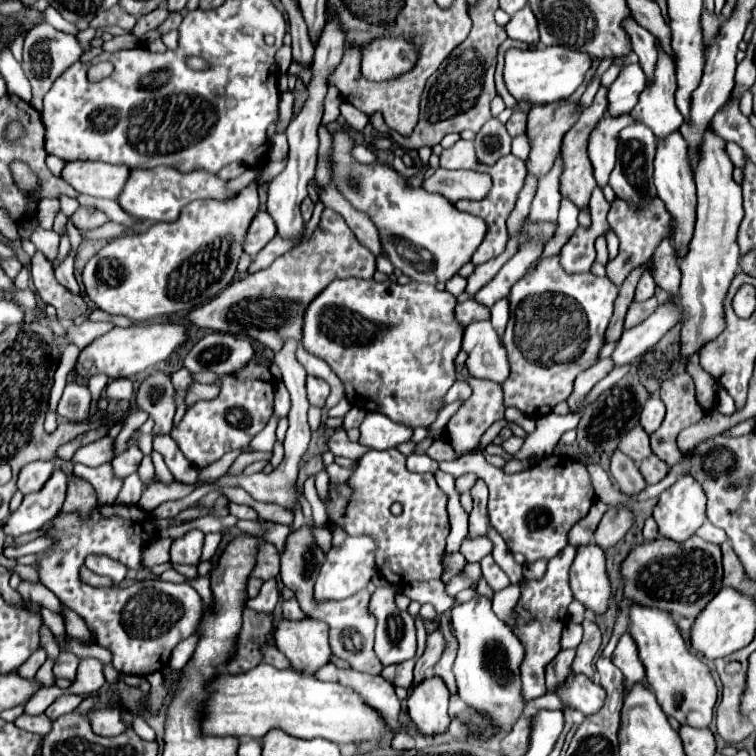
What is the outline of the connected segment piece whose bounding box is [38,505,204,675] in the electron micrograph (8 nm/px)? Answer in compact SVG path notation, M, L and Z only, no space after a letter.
M112 505L96 507L88 521L80 521L76 513L64 517L60 515L54 519L50 535L58 537L60 543L40 555L40 581L62 601L62 605L86 621L100 647L112 651L112 663L116 671L130 675L148 675L152 671L160 671L166 667L178 641L196 633L204 613L204 603L190 585L148 579L128 589L118 585L96 589L82 583L78 577L78 569L88 553L106 553L112 559L126 559L126 565L142 565L140 551L144 549L144 543L154 539L154 525L148 513L136 505Z

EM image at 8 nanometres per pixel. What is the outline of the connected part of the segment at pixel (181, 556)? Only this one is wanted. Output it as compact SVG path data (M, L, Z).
M200 529L188 531L184 537L180 537L172 543L170 559L174 563L194 563L194 565L198 565L200 553L202 553L202 541L204 541L204 533Z

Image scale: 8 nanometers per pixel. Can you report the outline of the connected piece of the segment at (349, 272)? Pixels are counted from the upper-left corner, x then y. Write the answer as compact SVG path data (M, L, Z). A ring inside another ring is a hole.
M324 209L320 225L310 241L302 241L300 247L296 247L292 253L286 253L278 257L270 267L260 269L240 281L234 281L228 285L216 299L202 305L200 309L190 313L190 319L198 327L216 329L222 333L234 333L234 335L246 335L252 337L272 351L278 351L280 345L292 337L298 341L298 361L304 365L308 375L320 377L330 385L330 397L326 401L324 409L334 407L344 397L344 385L332 373L330 365L320 361L318 357L306 353L300 345L302 335L302 317L306 305L334 279L348 279L348 277L360 277L360 279L372 279L376 271L376 257L370 253L362 243L358 243L356 235L350 231L342 215L334 213L332 209Z

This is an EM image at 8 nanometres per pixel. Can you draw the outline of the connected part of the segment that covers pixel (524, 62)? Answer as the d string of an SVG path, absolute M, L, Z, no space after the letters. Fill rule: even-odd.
M538 47L538 49L510 49L506 53L504 81L508 91L518 101L530 101L534 105L546 105L552 101L568 99L582 83L592 67L592 57L588 53L578 53L562 47Z

